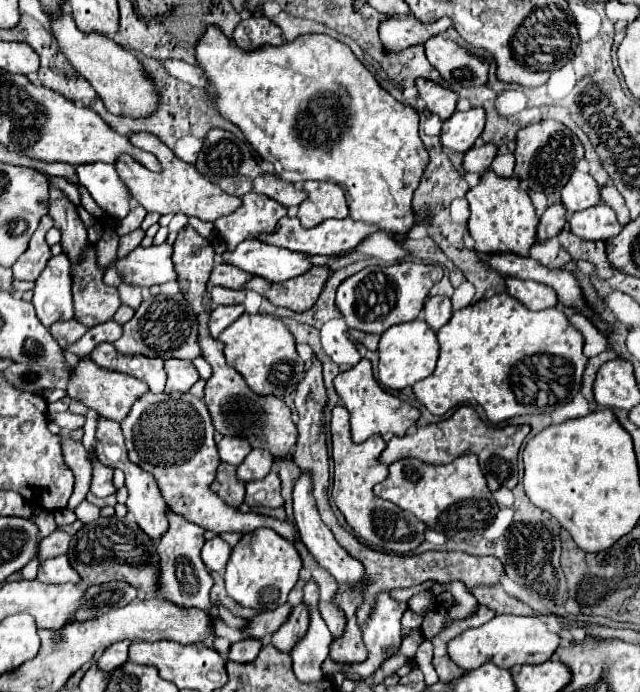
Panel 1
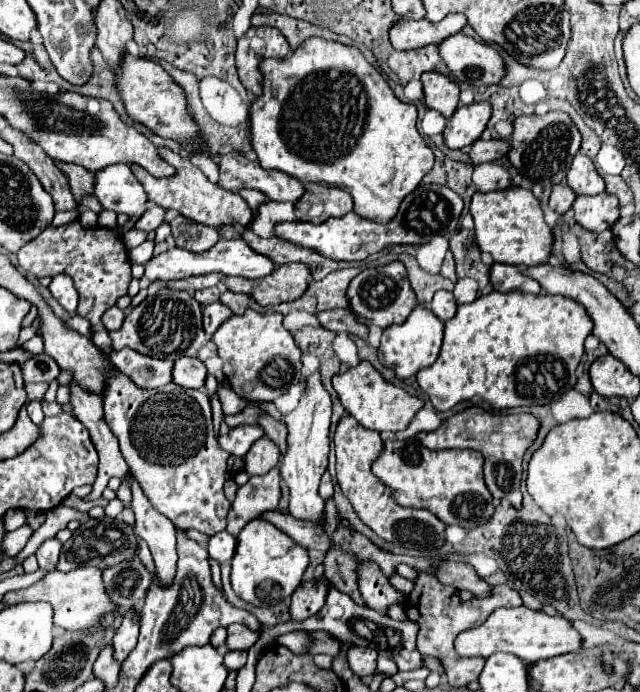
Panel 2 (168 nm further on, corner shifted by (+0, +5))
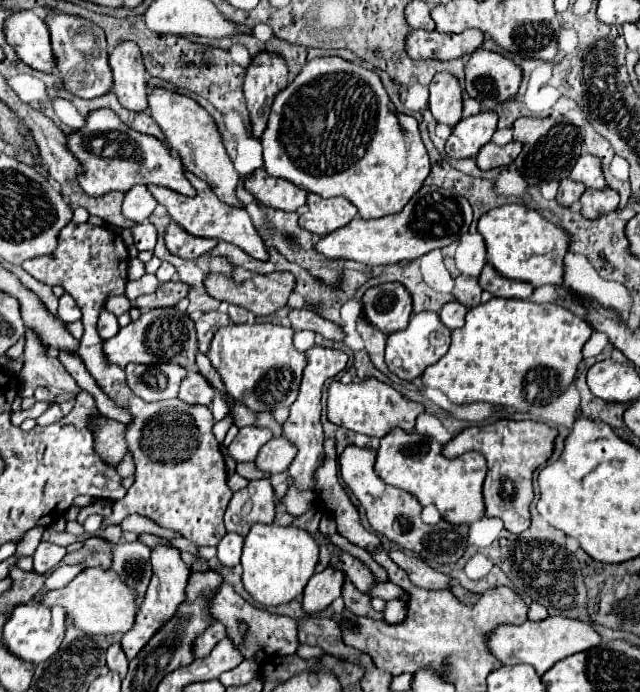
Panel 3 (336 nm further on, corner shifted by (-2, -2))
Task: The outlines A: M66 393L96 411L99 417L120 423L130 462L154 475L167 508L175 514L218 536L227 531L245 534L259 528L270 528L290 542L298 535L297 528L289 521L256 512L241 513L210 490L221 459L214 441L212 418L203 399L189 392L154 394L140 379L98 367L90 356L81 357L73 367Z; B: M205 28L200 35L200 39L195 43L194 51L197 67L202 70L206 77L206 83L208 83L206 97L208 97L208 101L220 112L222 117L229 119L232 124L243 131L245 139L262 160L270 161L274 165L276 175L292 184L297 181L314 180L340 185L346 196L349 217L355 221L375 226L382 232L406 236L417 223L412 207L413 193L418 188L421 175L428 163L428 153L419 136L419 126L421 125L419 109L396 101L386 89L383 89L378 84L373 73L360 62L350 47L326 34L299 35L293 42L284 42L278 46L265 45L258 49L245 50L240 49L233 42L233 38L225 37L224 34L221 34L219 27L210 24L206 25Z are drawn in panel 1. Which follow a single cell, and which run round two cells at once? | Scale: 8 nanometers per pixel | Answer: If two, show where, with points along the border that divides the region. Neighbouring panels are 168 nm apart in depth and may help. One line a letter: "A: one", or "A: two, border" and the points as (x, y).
A: two, border (148, 392), (130, 408), (121, 422)
B: one

